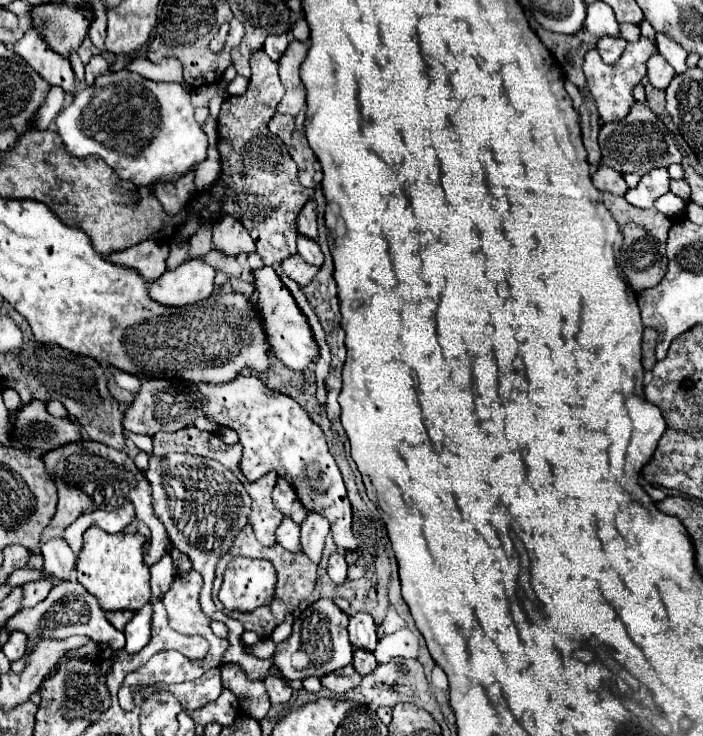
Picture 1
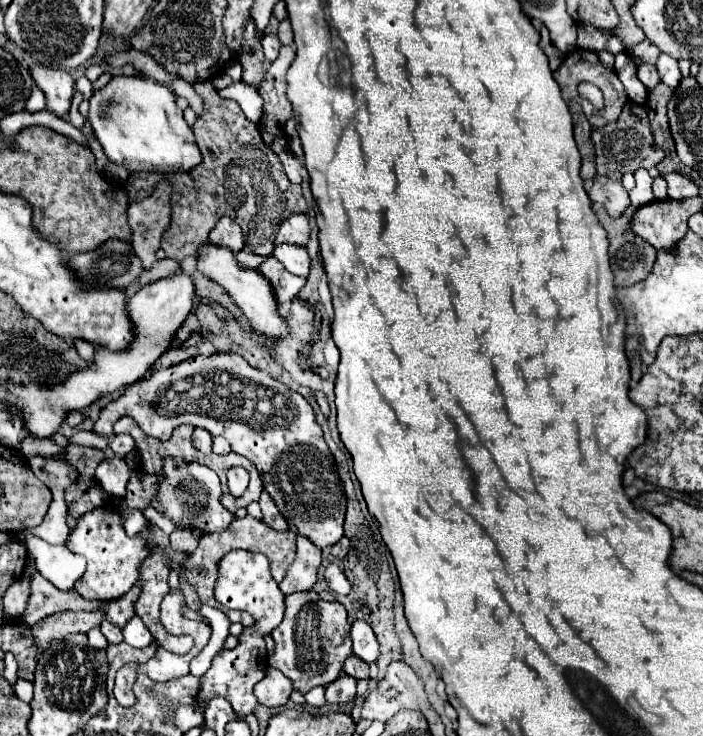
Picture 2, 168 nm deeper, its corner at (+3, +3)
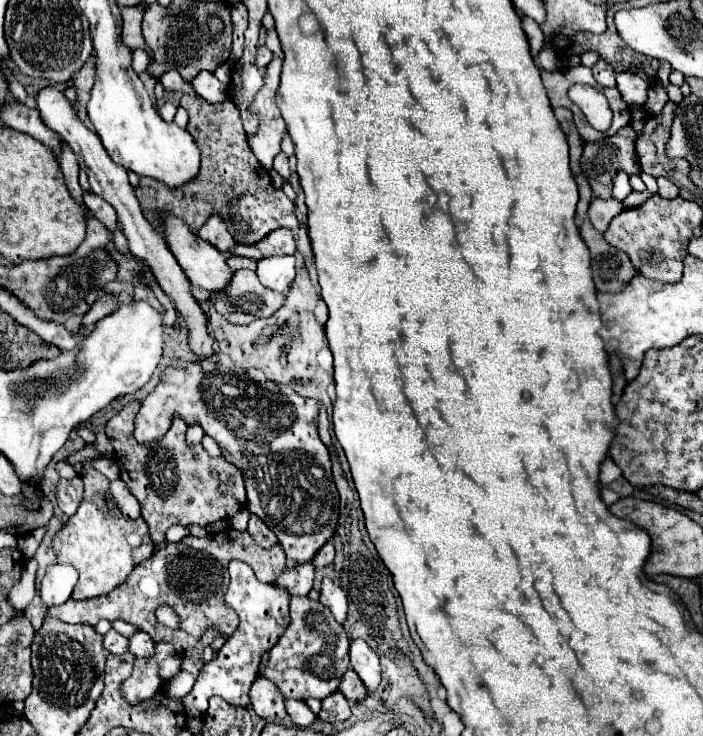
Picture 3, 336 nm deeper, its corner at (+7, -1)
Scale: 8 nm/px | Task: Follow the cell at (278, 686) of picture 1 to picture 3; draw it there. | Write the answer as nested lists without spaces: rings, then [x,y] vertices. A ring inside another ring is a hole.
[[[259,677],[251,687],[251,707],[261,719],[283,719],[287,715],[283,697],[277,693],[275,685],[265,677]]]

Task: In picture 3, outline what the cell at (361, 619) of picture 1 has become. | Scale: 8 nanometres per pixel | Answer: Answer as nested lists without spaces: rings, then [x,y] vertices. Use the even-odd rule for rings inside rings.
[[[351,641],[351,669],[361,677],[367,687],[367,693],[373,695],[381,677],[379,677],[379,657],[365,645],[365,641]]]

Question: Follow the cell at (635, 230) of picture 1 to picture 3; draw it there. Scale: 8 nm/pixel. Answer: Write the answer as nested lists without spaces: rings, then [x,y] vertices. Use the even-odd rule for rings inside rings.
[[[589,217],[581,221],[579,231],[591,253],[591,271],[597,291],[621,291],[629,283],[629,279],[635,277],[635,269],[633,265],[629,265],[629,257],[625,257],[625,253],[621,253],[619,249],[613,249],[603,239],[603,235],[597,233],[597,229],[593,229]]]

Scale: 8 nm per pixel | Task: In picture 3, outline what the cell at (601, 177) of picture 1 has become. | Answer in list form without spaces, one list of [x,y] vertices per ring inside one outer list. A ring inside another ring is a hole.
[[[593,199],[589,207],[589,219],[597,231],[605,231],[609,227],[609,221],[621,213],[623,203],[617,199]]]

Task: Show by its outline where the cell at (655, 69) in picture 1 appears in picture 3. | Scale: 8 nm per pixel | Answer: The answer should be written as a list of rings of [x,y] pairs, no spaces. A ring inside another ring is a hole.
[[[617,73],[617,89],[627,105],[645,105],[649,85],[637,73]]]

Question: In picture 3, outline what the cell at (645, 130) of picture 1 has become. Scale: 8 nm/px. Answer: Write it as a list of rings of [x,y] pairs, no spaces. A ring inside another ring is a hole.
[[[627,125],[619,129],[613,137],[597,143],[585,143],[581,155],[581,169],[587,177],[593,197],[611,197],[613,177],[619,169],[627,175],[639,175],[639,167],[633,161],[635,155],[635,133]]]

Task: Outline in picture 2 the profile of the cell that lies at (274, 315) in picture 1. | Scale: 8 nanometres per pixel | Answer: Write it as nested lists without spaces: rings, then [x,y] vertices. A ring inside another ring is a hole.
[[[205,245],[201,249],[201,255],[199,255],[199,263],[197,267],[207,275],[211,277],[213,281],[217,281],[219,285],[223,285],[227,289],[227,293],[233,297],[233,301],[237,303],[237,307],[245,313],[245,317],[249,319],[251,323],[251,329],[261,335],[261,337],[267,337],[267,339],[285,339],[289,335],[289,325],[287,325],[287,319],[279,313],[279,301],[277,301],[277,295],[275,295],[275,289],[273,285],[255,269],[249,269],[249,267],[243,267],[239,265],[239,261],[235,259],[235,255],[225,249],[225,247],[217,247],[217,245]]]

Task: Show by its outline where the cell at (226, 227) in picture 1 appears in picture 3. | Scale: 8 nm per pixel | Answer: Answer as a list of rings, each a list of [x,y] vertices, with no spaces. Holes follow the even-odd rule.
[[[217,215],[209,217],[209,221],[199,229],[197,235],[199,235],[203,241],[211,243],[213,247],[217,247],[221,253],[227,253],[231,247],[235,247],[235,241],[233,241],[233,237],[231,237],[229,231],[227,231],[225,221],[223,221],[221,217],[217,217]]]

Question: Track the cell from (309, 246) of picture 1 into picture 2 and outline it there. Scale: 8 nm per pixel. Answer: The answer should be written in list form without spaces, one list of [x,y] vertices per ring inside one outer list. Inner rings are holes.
[[[277,245],[273,255],[277,259],[281,259],[285,269],[289,269],[293,275],[301,275],[301,277],[309,275],[311,259],[309,259],[309,253],[307,253],[305,247],[299,247],[299,245]]]

